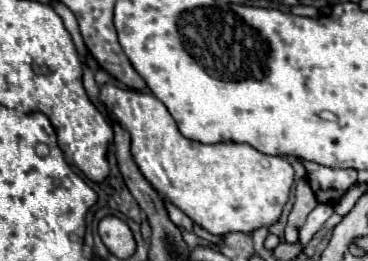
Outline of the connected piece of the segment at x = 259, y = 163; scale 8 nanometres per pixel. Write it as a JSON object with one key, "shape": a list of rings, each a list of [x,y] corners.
{"shape":[[[114,84],[100,88],[100,100],[130,132],[132,156],[156,192],[178,206],[210,234],[254,232],[280,218],[294,184],[294,168],[282,156],[268,156],[250,144],[202,144],[178,132],[168,108],[152,94],[124,90]]]}

